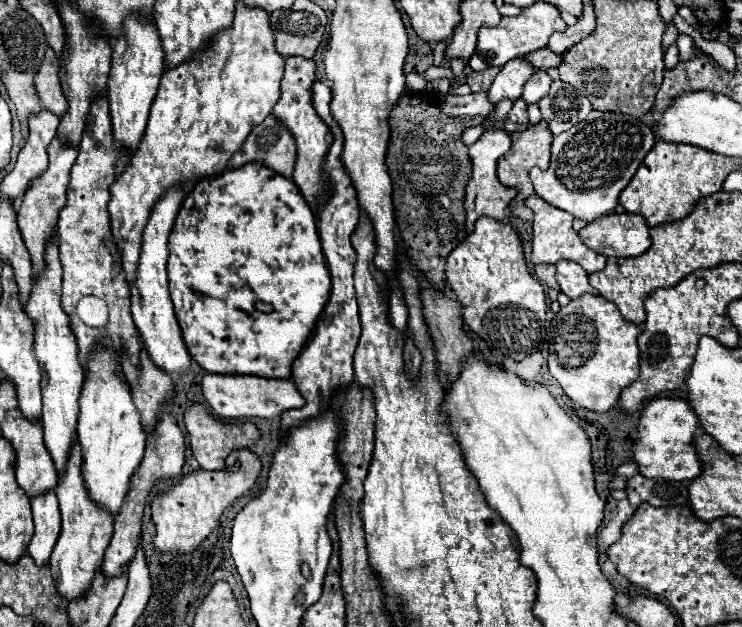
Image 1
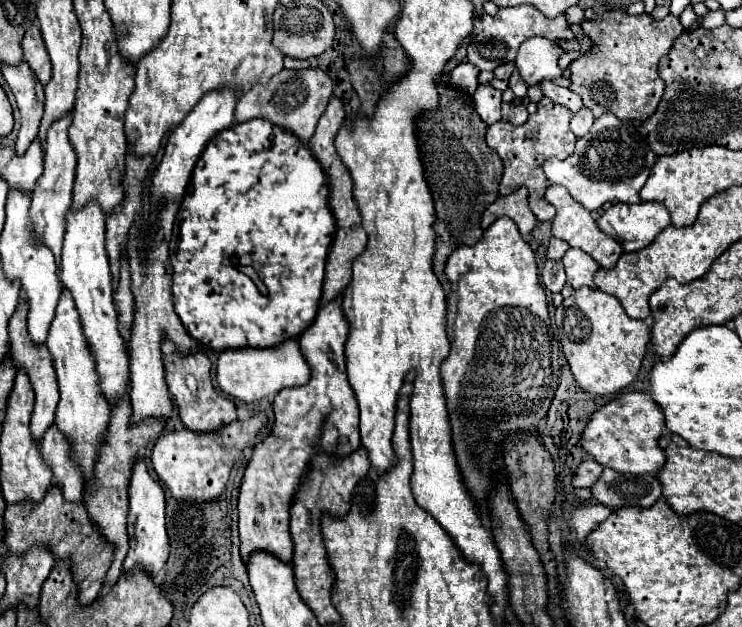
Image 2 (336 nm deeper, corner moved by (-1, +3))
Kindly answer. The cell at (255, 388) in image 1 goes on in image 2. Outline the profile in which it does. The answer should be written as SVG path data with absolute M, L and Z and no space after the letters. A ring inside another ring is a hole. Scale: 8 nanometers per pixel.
M287 340L285 344L277 346L277 348L243 348L243 350L223 350L219 354L217 360L217 384L219 388L231 396L237 398L241 402L257 402L257 400L273 400L275 394L279 394L283 388L297 388L309 382L309 366L299 350L299 342L297 340Z

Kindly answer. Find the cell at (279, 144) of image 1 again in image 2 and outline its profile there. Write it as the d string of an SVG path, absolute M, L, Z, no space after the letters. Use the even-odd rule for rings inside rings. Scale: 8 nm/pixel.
M319 68L307 70L281 70L267 86L253 86L243 92L235 108L235 124L249 122L253 118L269 120L273 126L293 132L301 144L307 144L315 132L315 126L325 112L329 96L333 94L331 78Z

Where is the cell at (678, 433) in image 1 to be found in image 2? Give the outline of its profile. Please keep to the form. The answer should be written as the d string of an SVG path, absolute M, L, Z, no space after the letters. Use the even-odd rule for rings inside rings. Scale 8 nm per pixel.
M625 392L615 400L599 408L581 436L581 446L595 456L597 462L609 466L617 472L629 474L649 474L659 472L667 458L659 446L659 436L665 428L665 414L661 406L653 404L653 398L645 392Z

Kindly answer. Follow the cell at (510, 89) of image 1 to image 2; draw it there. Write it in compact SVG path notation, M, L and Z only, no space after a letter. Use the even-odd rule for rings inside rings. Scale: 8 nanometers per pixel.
M529 38L521 44L515 66L527 86L539 84L541 80L553 80L561 76L561 68L557 66L557 60L561 56L561 50L555 42L545 38Z

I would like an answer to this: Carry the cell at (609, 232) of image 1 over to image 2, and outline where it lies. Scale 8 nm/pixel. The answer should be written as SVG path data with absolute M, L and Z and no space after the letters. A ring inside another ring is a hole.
M639 202L633 206L615 204L597 220L601 232L607 234L607 226L613 230L613 238L621 244L623 252L637 252L649 246L669 224L667 208L657 202Z

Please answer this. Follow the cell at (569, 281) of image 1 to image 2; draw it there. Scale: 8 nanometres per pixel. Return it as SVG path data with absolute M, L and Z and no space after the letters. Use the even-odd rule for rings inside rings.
M569 248L567 254L563 256L563 266L567 272L567 282L575 290L579 290L581 286L595 288L593 274L599 270L599 264L587 252L583 252L579 248Z

